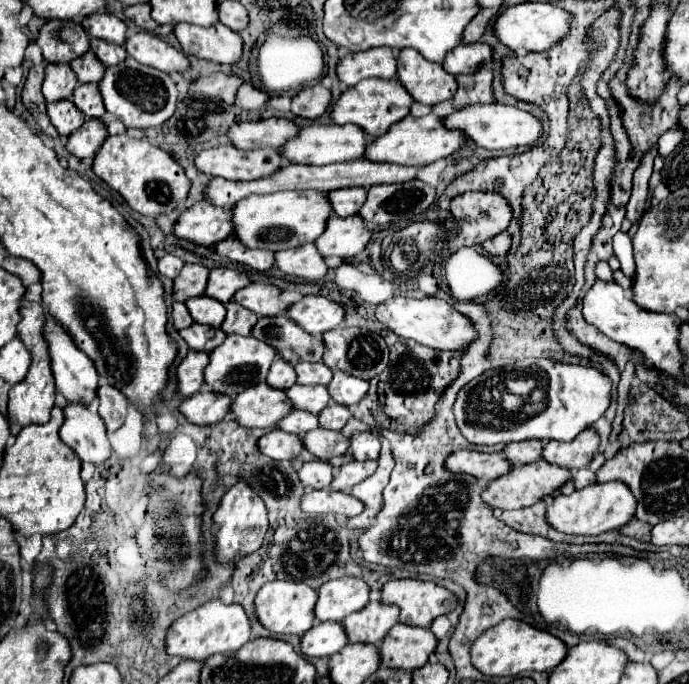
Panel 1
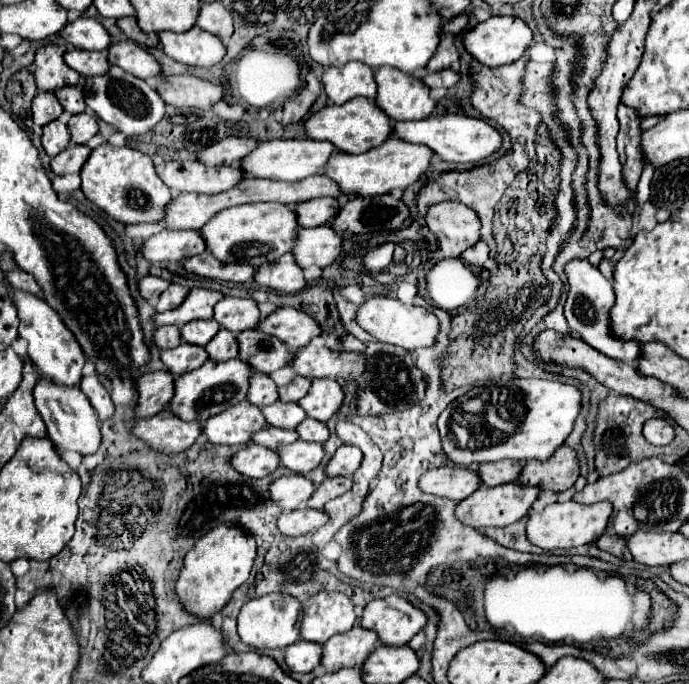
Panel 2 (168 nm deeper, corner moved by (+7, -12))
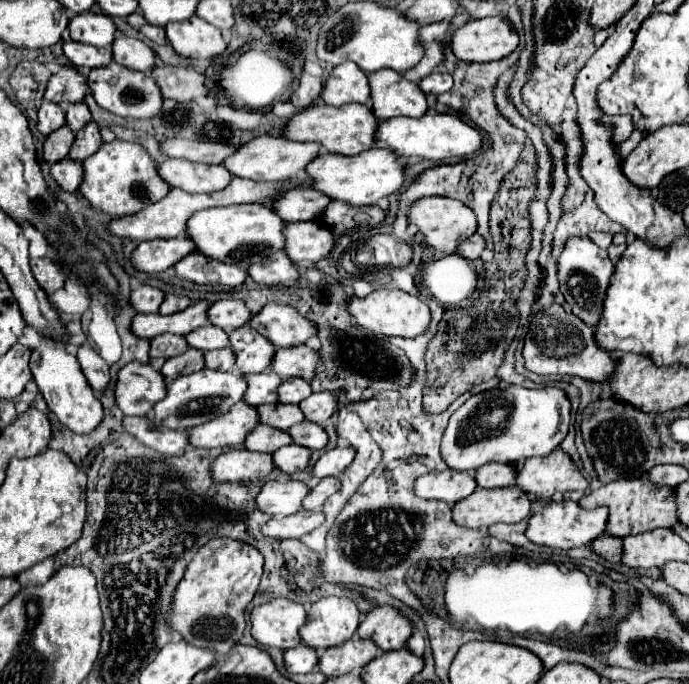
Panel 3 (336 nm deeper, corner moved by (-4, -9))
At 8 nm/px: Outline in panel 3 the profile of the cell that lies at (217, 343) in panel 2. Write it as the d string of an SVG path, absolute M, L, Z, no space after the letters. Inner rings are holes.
M231 347L225 349L215 349L215 351L207 351L205 353L207 365L209 369L223 369L223 371L231 371L235 365L235 351Z

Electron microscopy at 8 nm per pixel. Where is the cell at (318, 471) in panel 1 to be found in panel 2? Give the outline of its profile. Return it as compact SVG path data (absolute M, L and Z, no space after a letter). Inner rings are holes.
M288 474L278 480L274 480L268 488L268 494L274 504L278 504L282 510L294 510L308 502L308 498L314 492L314 484L306 480L300 474Z

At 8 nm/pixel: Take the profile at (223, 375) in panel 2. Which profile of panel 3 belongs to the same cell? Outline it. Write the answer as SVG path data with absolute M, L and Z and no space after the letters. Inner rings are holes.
M201 369L191 375L177 377L175 381L167 383L167 397L153 407L153 421L155 425L167 429L191 429L213 417L227 413L235 403L243 399L247 391L247 381L239 371L215 371L215 369Z

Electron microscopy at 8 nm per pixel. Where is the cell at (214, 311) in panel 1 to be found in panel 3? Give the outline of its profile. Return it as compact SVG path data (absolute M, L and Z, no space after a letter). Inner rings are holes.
M203 325L195 331L191 331L189 335L185 335L187 343L195 349L201 349L201 351L211 351L211 349L221 349L221 347L227 347L229 345L229 335L215 327L215 325Z

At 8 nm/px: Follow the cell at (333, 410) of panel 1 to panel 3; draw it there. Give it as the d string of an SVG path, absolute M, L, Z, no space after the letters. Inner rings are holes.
M301 421L299 425L293 425L289 433L297 445L303 445L309 449L323 449L327 445L325 429L313 421Z

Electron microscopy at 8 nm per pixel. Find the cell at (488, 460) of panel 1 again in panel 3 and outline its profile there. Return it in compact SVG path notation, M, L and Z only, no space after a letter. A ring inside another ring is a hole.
M431 471L415 481L415 493L423 499L439 499L449 505L469 497L477 489L475 475L469 471Z

